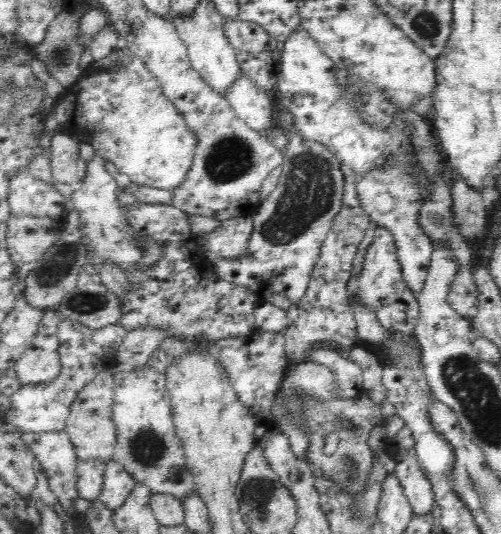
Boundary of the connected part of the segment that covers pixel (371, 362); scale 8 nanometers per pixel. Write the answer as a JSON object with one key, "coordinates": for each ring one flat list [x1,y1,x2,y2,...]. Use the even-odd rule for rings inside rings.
{"coordinates":[[361,344,350,350,348,358,362,367,365,394,381,405,387,398,388,392,382,380,383,368,376,354]]}

